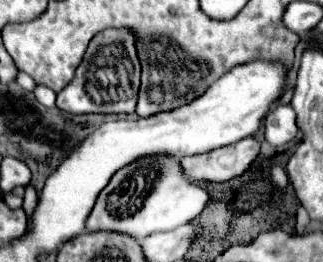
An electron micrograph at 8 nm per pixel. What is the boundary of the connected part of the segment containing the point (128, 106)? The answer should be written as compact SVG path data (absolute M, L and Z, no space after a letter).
M107 28L99 32L75 70L73 80L57 92L57 108L69 114L133 114L139 90L137 36L131 28Z

